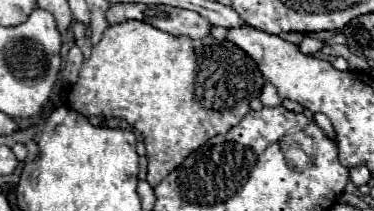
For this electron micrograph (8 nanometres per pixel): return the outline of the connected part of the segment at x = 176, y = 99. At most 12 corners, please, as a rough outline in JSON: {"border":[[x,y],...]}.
{"border":[[111,25],[71,87],[157,187],[265,79],[231,41]]}

